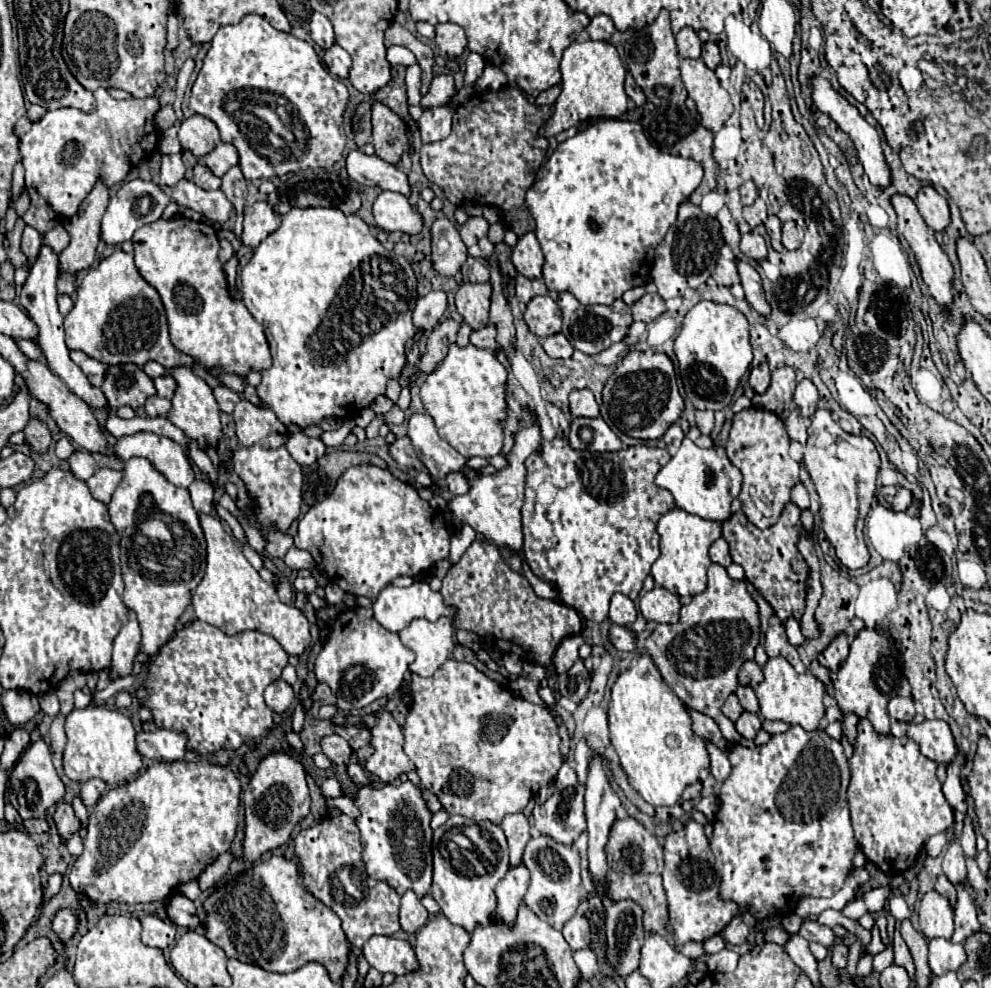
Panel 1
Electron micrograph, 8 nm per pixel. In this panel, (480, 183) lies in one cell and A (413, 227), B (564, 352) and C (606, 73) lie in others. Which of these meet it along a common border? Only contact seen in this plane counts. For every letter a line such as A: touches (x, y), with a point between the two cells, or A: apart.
A: apart
B: apart
C: touches (545, 123)

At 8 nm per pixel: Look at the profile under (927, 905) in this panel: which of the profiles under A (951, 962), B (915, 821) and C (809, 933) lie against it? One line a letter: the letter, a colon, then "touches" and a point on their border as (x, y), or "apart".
A: touches (939, 937)
B: apart
C: apart

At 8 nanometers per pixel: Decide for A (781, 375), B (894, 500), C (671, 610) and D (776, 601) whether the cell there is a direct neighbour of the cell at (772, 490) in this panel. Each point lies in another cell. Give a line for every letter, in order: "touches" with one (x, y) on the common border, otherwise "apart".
A: touches (766, 410)
B: apart
C: apart
D: touches (769, 526)

